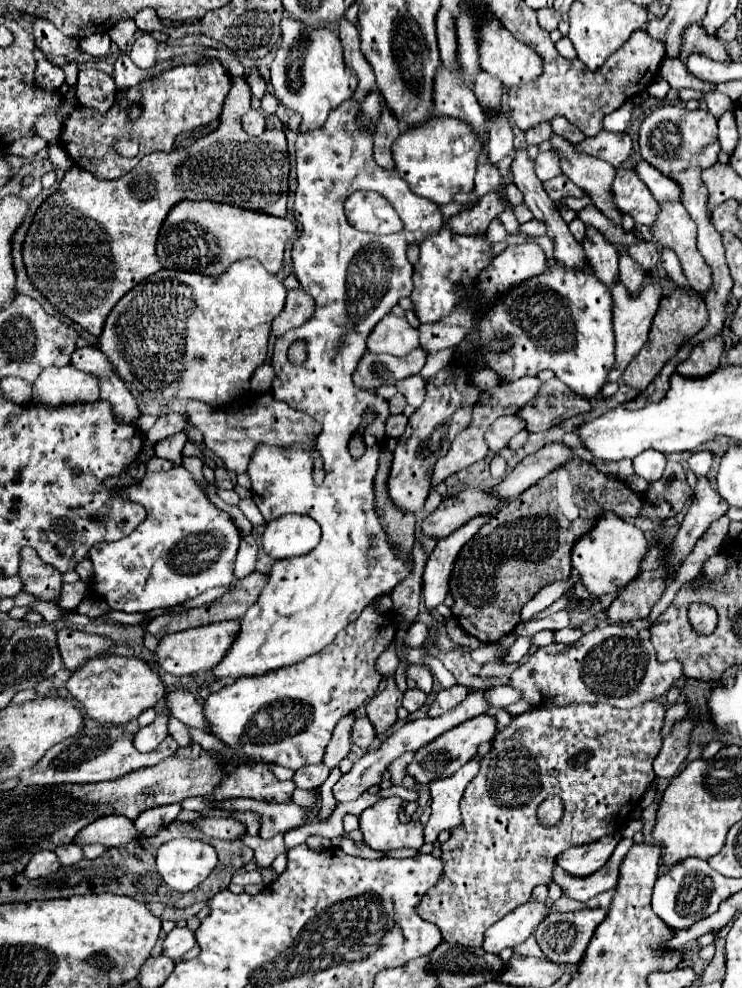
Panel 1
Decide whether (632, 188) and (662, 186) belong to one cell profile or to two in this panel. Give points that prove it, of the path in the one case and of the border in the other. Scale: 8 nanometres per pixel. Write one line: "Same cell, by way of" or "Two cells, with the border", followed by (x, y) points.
Two cells, with the border (633, 169), (640, 178), (640, 181), (645, 183), (645, 186), (647, 186), (658, 202)

